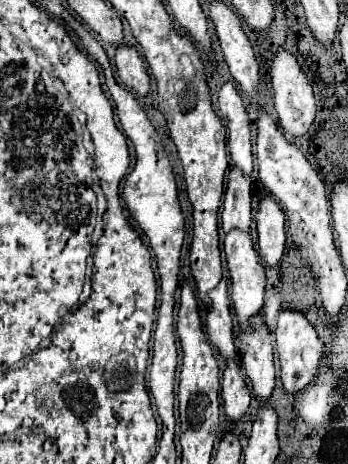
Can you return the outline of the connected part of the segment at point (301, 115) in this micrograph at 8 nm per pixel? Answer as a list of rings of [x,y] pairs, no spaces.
[[[280,51],[276,57],[272,57],[270,75],[272,75],[272,87],[274,87],[274,105],[276,105],[276,113],[278,113],[282,133],[286,137],[306,135],[310,125],[314,123],[316,101],[314,101],[312,87],[310,87],[306,75],[302,73],[300,65],[296,63],[296,57],[290,55],[288,51]]]

